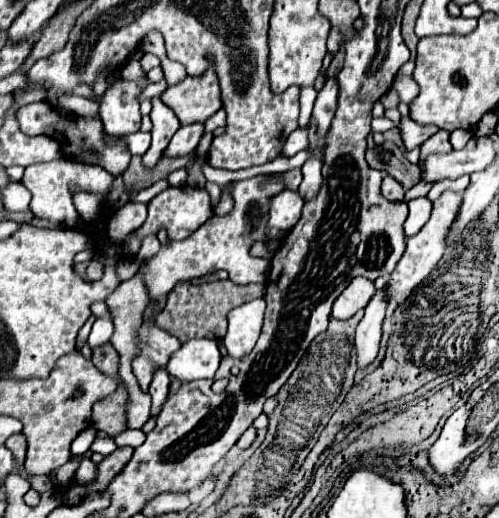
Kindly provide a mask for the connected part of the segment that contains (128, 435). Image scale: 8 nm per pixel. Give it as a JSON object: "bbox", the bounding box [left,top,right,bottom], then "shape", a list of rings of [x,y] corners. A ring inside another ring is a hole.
{"bbox":[114,429,146,448],"shape":[[[126,429],[118,436],[114,437],[118,447],[130,446],[137,448],[142,445],[146,439],[146,434],[141,429]]]}

